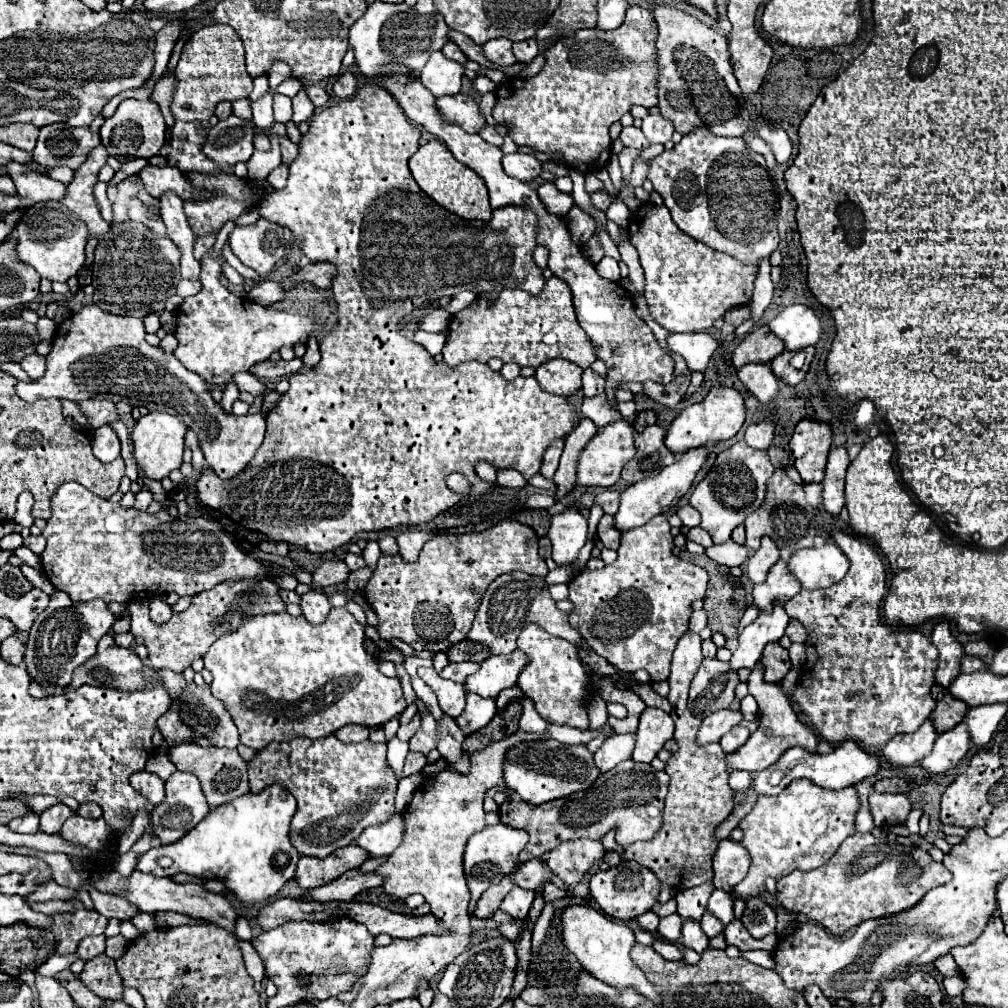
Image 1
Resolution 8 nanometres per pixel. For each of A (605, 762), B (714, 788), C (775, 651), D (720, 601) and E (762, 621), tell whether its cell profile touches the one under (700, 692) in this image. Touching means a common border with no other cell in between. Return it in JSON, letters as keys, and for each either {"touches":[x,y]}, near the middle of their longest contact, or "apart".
{"A":"apart","B":{"touches":[688,692]},"C":"apart","D":"apart","E":{"touches":[731,667]}}

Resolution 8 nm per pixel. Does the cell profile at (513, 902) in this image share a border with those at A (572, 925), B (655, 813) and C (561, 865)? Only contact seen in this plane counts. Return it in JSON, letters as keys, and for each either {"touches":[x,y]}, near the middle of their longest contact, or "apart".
{"A":"apart","B":{"touches":[505,895]},"C":"apart"}

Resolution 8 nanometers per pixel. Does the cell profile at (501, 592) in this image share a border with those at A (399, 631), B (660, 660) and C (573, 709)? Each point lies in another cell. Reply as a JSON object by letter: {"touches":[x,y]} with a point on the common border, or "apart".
{"A":{"touches":[490,583]},"B":{"touches":[578,632]},"C":{"touches":[544,631]}}

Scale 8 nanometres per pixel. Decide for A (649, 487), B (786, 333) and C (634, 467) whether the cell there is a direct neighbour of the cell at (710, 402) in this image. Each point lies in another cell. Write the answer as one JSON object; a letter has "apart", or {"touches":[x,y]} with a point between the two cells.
{"A":{"touches":[696,447]},"B":"apart","C":{"touches":[666,444]}}

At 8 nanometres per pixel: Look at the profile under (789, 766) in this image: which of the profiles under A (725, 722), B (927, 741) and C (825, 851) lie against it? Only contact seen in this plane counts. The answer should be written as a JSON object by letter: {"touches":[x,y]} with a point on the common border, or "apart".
{"A":"apart","B":{"touches":[880,756]},"C":{"touches":[811,782]}}

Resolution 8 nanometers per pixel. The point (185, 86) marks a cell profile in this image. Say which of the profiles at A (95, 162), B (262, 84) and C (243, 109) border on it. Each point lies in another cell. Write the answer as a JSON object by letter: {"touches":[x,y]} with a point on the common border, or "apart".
{"A":"apart","B":{"touches":[252,88]},"C":{"touches":[240,98]}}

